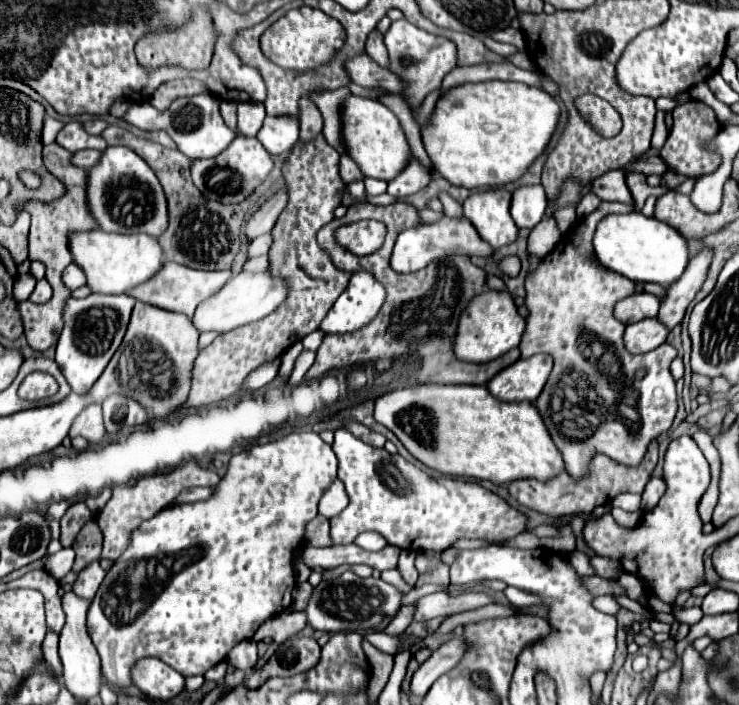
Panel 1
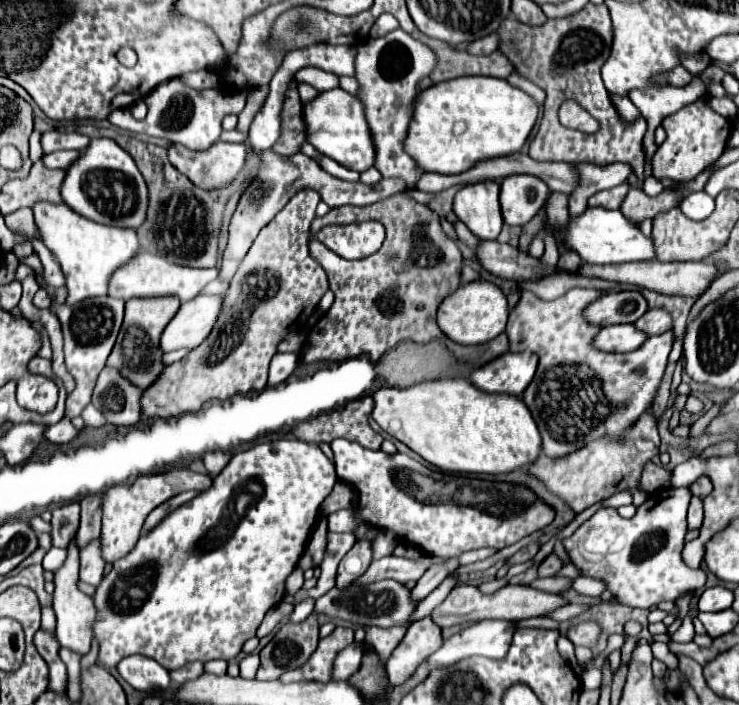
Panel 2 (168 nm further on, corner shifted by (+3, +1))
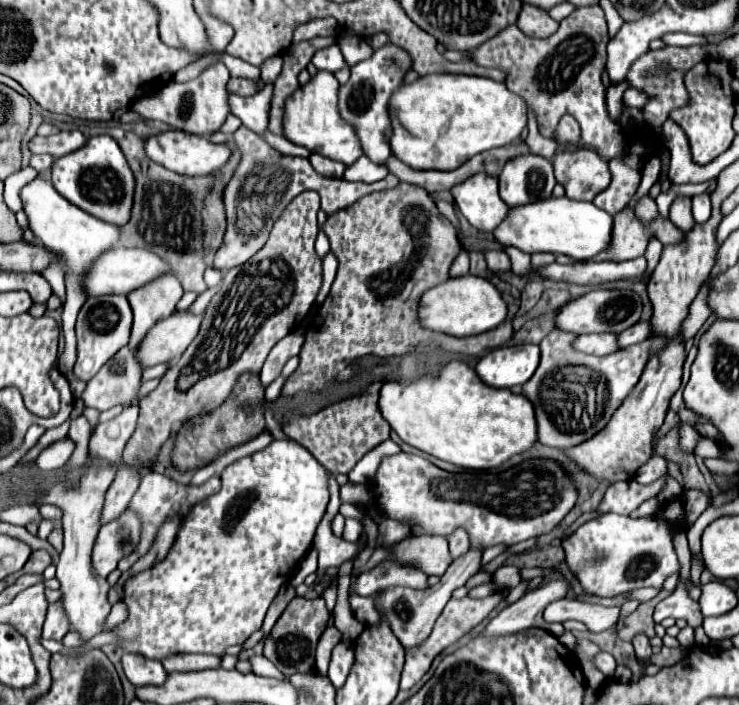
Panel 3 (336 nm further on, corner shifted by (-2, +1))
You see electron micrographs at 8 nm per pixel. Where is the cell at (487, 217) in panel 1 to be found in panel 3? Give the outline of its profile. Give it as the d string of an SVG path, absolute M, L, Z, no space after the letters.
M471 176L471 180L451 188L451 194L459 212L485 234L491 234L509 212L509 206L499 198L495 176Z

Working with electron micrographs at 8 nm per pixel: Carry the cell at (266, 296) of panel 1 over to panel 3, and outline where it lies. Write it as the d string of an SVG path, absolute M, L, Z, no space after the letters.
M179 312L167 320L159 320L159 324L147 332L143 344L139 344L139 352L135 354L139 366L145 370L181 356L197 336L201 320L203 314L193 316L191 312Z

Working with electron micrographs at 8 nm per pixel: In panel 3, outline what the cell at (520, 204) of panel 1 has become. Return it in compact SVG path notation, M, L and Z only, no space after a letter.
M531 152L527 156L507 160L503 174L499 176L501 198L511 208L549 198L555 184L553 162Z

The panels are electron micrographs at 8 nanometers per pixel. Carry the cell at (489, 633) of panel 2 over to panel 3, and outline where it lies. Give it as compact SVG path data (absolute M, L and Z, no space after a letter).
M561 578L561 580L551 580L537 590L523 594L515 604L503 608L487 624L487 628L483 630L483 636L505 636L505 634L513 634L525 628L539 626L543 608L551 604L553 600L565 598L571 588L573 588L571 582Z

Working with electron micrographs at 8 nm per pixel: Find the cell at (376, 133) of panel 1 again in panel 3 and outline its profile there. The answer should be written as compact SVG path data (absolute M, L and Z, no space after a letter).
M319 70L307 84L299 86L295 90L295 96L291 96L291 100L287 100L285 104L283 136L293 144L305 146L311 152L317 152L321 156L327 156L331 160L337 160L349 166L363 154L363 150L355 136L355 130L345 120L339 118L337 88L339 88L339 82L329 70Z

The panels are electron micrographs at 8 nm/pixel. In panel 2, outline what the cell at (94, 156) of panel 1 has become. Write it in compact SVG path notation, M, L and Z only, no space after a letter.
M62 150L62 152L52 152L52 154L46 154L42 160L48 168L70 168L78 158L80 158L82 152L78 150Z

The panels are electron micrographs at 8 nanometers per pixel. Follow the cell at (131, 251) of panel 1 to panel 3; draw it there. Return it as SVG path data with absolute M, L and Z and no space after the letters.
M37 174L29 184L25 184L19 192L19 198L23 202L23 210L27 214L29 220L29 228L35 234L35 238L49 248L51 252L55 252L61 260L63 260L63 268L65 268L65 284L67 284L67 302L63 306L63 336L65 336L65 350L59 356L59 370L65 374L75 366L77 360L77 340L75 340L75 318L79 308L83 306L83 302L87 300L85 292L83 292L83 278L89 270L89 266L109 248L119 244L119 228L113 224L107 224L87 212L83 212L81 208L77 208L75 204L71 204L69 200L65 200L51 184L51 180L47 178L47 174Z

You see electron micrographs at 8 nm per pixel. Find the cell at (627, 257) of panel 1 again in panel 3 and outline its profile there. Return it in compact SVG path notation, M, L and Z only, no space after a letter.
M567 196L537 200L535 204L523 204L519 208L511 208L503 224L495 228L495 240L503 246L515 246L527 254L535 252L551 252L565 254L573 260L589 260L601 250L605 250L611 242L613 218L597 208L593 202L579 202Z

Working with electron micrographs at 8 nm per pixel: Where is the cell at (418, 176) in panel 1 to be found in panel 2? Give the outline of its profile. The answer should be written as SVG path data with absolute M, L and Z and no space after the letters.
M396 28L392 32L388 32L382 38L368 38L364 44L358 46L358 56L356 56L356 78L360 82L360 94L358 98L362 100L364 108L366 108L366 120L370 124L372 136L374 136L374 144L376 144L376 168L380 170L380 174L384 178L400 178L406 182L406 188L416 188L416 182L420 180L420 176L424 174L424 170L414 162L414 158L404 150L404 140L408 136L408 126L412 120L412 104L418 96L418 84L422 78L430 76L434 72L438 64L438 56L436 52L426 46L424 42L412 38L408 32L404 32L402 28Z

